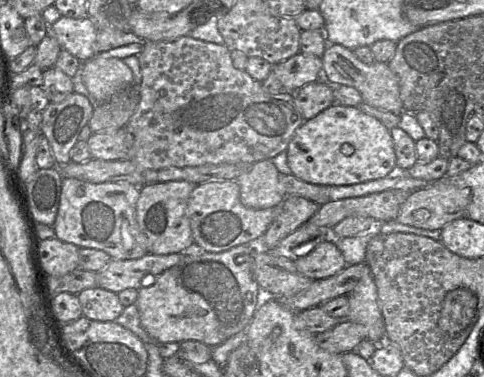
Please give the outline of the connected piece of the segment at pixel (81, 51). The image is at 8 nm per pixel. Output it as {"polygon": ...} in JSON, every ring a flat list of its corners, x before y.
{"polygon":[[61,16,49,26,51,33,64,49,85,62,94,57,94,42,97,28,87,16,85,18,68,18]]}

